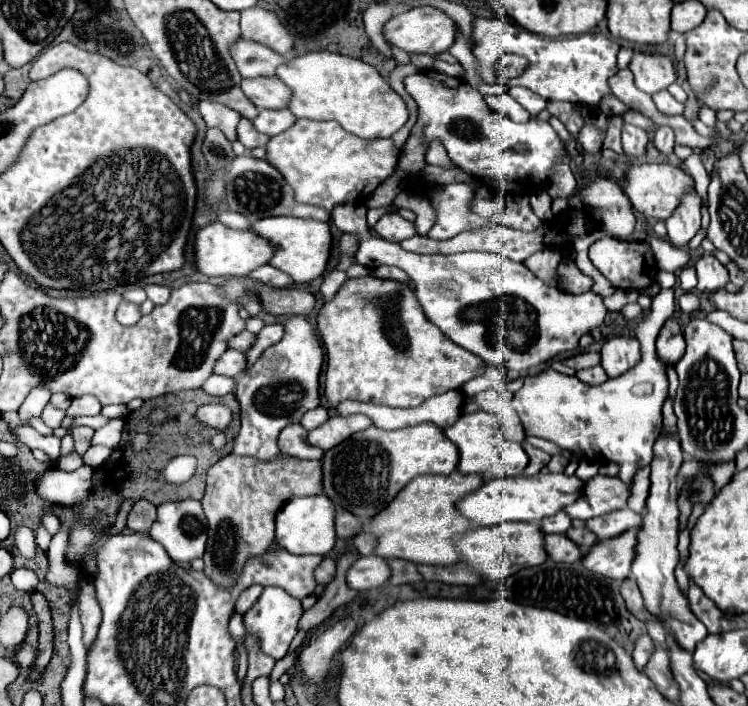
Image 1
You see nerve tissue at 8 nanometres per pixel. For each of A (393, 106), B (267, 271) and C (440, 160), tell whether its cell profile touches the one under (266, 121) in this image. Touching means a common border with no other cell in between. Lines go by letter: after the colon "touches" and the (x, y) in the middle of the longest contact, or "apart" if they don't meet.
A: touches (292, 112)
B: apart
C: apart

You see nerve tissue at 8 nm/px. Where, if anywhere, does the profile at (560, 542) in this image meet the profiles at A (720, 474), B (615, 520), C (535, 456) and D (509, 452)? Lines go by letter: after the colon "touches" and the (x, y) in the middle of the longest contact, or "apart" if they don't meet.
A: apart
B: apart
C: apart
D: apart

